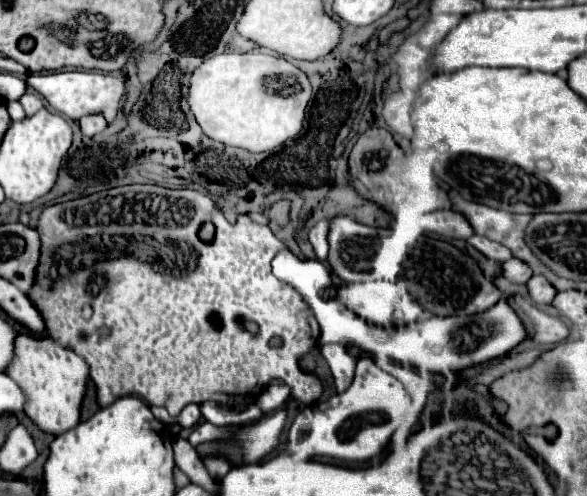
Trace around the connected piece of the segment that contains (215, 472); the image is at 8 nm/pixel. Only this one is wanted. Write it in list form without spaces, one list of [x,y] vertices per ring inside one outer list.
[[[206,458],[204,464],[206,464],[208,472],[210,472],[216,480],[224,478],[224,474],[230,470],[230,464],[228,464],[226,460],[222,460],[222,458]]]

